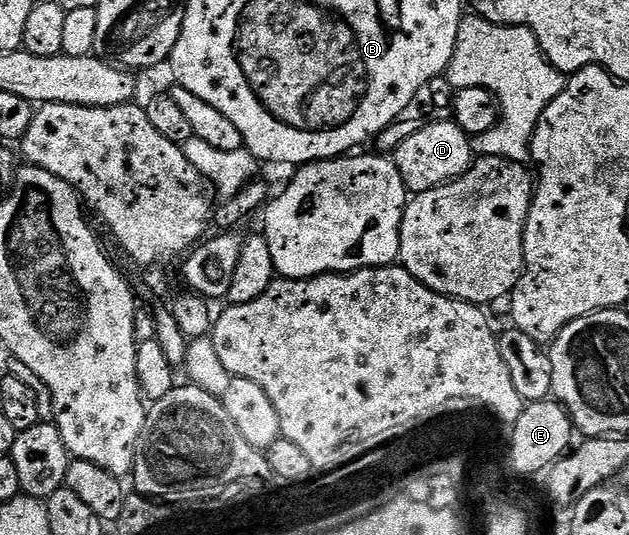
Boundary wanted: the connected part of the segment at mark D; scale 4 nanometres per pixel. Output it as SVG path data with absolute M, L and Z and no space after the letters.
M455 121L425 123L422 129L410 133L410 137L396 147L394 162L409 192L421 195L468 172L474 162L470 136Z

